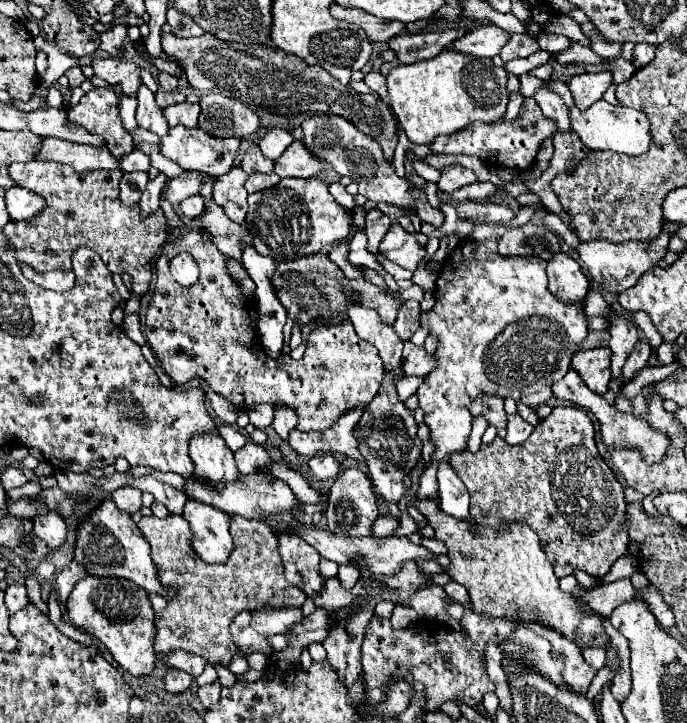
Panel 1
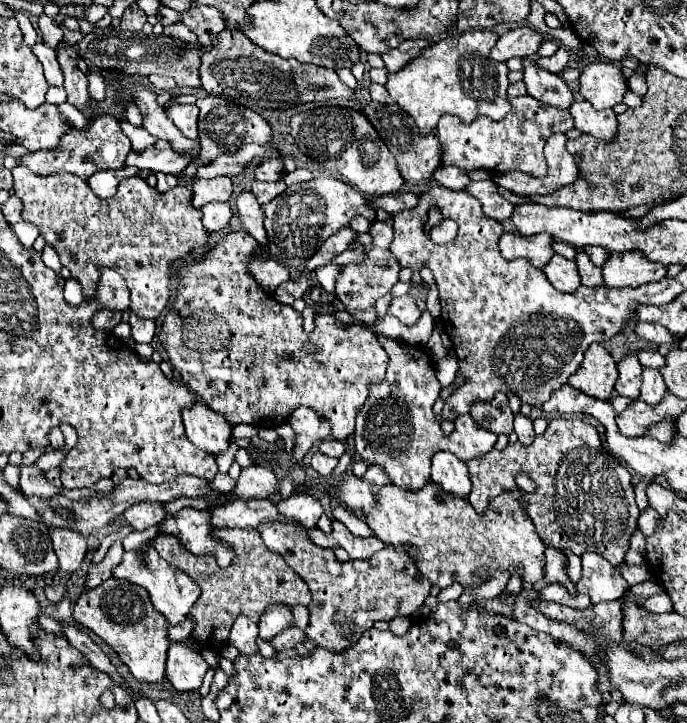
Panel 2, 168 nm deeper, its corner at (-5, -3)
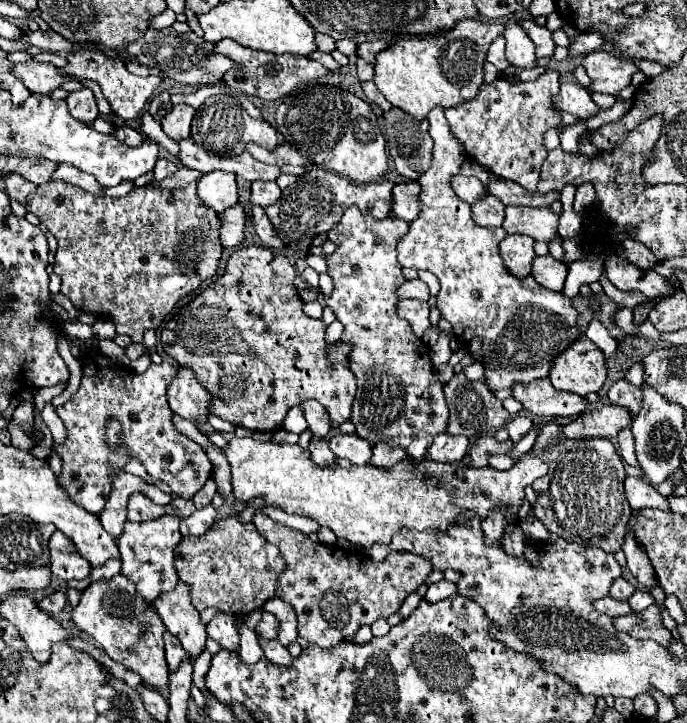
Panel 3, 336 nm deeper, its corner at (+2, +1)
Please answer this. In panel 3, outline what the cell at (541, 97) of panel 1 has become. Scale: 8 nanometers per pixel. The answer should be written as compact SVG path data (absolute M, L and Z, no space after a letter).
M510 19L504 31L506 37L506 59L514 67L522 69L534 69L536 67L536 55L534 55L534 45L520 27L518 19Z

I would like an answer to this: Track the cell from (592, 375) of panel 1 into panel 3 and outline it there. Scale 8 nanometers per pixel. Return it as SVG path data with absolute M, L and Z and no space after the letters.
M582 335L562 355L556 357L550 371L550 381L556 389L578 393L580 397L586 397L592 391L598 393L606 381L604 353Z

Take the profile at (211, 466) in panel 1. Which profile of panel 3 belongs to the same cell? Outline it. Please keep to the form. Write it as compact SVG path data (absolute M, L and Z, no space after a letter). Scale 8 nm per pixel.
M180 367L176 379L168 387L168 403L174 415L188 421L198 421L200 425L208 423L212 415L212 395L196 381L194 373L186 367Z

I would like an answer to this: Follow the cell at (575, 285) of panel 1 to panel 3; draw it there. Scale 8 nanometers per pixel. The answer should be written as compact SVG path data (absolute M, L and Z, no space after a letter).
M544 255L532 261L532 275L546 289L562 291L568 275L568 267L562 261L556 261L552 255Z

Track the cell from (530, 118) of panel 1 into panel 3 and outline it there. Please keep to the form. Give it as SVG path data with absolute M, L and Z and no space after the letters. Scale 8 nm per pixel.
M546 71L534 81L510 83L498 77L492 83L484 83L476 99L462 103L460 107L446 109L446 119L452 135L464 145L468 157L484 165L488 171L502 179L510 179L528 191L536 191L540 181L540 167L548 155L542 145L542 137L548 129L562 123L562 113L554 105L554 97L560 91L558 73Z

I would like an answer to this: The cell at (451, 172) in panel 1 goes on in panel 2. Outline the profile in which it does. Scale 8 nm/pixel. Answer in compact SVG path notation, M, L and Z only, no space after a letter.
M491 179L471 181L469 187L467 187L467 193L471 193L475 199L479 199L481 209L487 217L491 217L495 221L503 221L503 219L511 217L511 211L513 211L515 205L499 195L497 185Z

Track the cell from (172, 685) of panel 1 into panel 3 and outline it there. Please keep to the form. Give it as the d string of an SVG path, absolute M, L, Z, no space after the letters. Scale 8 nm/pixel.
M164 631L164 643L166 643L166 663L170 671L176 671L176 667L180 667L182 661L192 659L192 655L188 655L184 647L180 647L180 639L176 639L176 635L168 635L168 631Z

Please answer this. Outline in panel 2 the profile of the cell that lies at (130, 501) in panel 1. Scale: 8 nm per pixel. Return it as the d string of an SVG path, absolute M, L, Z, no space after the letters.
M137 503L133 507L129 507L125 513L127 523L135 529L135 531L145 531L153 525L159 525L165 519L165 505L163 503Z

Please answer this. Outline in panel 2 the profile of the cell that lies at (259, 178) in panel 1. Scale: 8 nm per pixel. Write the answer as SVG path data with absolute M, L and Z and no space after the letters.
M255 181L253 183L253 195L255 199L265 205L269 201L273 201L277 195L281 195L287 189L287 185L283 181L275 181L275 183L263 183L263 181Z

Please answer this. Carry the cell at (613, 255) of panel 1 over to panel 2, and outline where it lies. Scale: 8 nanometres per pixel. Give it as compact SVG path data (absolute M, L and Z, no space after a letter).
M639 251L615 255L607 259L603 265L603 277L607 287L623 289L623 287L639 287L645 283L661 281L667 275L667 267L663 263L653 263L643 259Z

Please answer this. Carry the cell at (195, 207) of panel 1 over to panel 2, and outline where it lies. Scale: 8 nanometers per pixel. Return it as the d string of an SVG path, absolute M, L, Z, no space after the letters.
M209 203L201 211L203 211L203 225L211 233L227 231L227 227L233 219L233 209L227 203Z

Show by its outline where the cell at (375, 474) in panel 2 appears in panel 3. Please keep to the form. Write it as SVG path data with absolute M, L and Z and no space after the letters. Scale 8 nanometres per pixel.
M380 443L372 447L372 461L368 461L368 465L388 469L388 467L394 467L394 463L400 459L406 459L400 447L394 447L392 443Z

